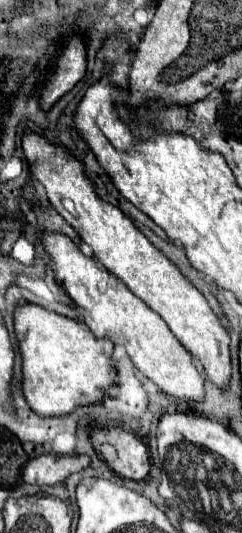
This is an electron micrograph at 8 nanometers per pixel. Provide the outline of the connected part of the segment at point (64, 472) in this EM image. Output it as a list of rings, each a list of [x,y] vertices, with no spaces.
[[[42,454],[34,460],[28,462],[22,470],[22,482],[26,484],[60,484],[64,482],[70,474],[80,472],[90,466],[88,456],[58,456],[58,454]]]

